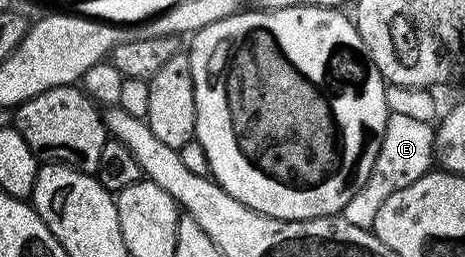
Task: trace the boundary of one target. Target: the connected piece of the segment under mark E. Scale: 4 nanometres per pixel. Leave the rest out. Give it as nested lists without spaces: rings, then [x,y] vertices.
[[[389,112],[383,136],[380,139],[378,157],[374,161],[374,169],[362,187],[347,202],[342,217],[359,228],[370,229],[377,216],[378,209],[387,197],[392,196],[399,189],[412,185],[431,170],[435,156],[435,128],[426,122],[418,121],[407,115]]]

